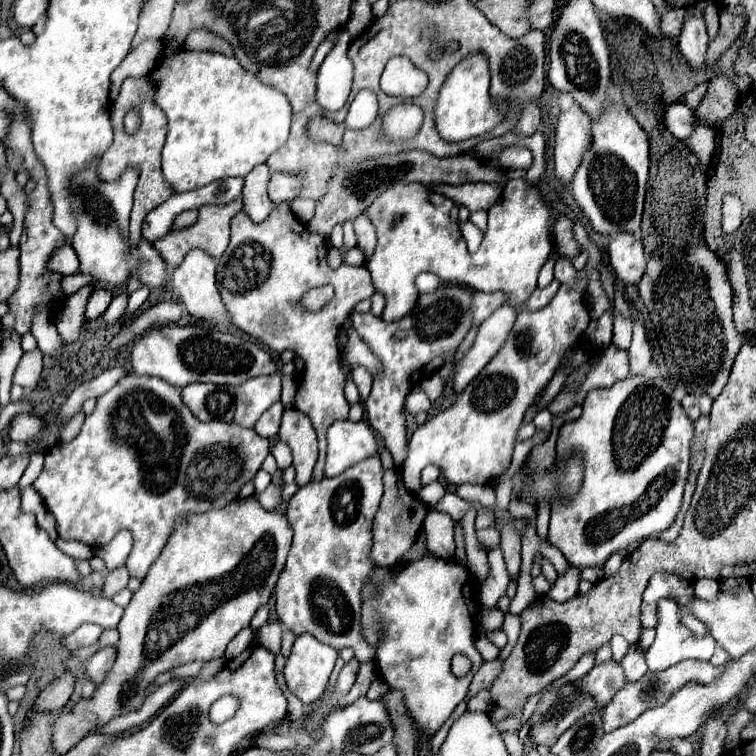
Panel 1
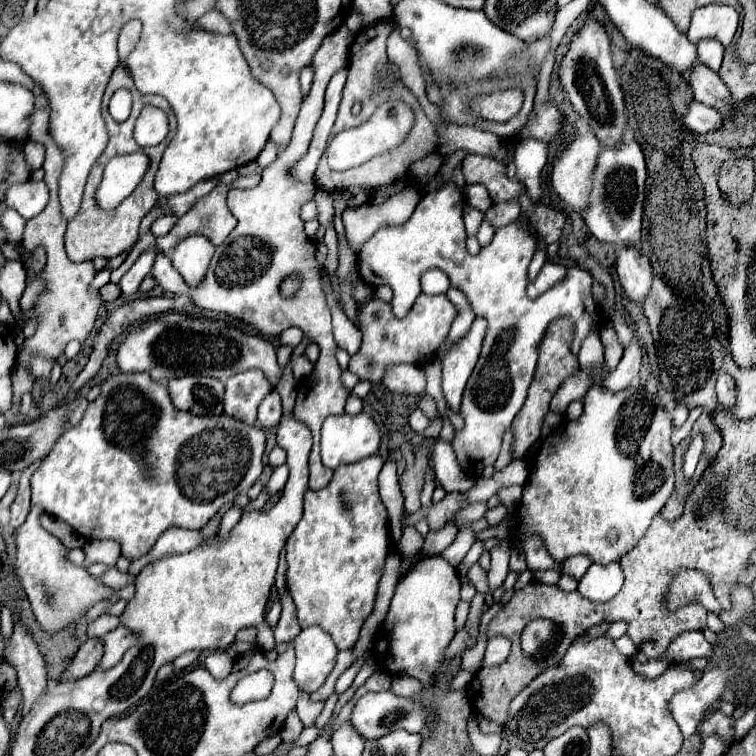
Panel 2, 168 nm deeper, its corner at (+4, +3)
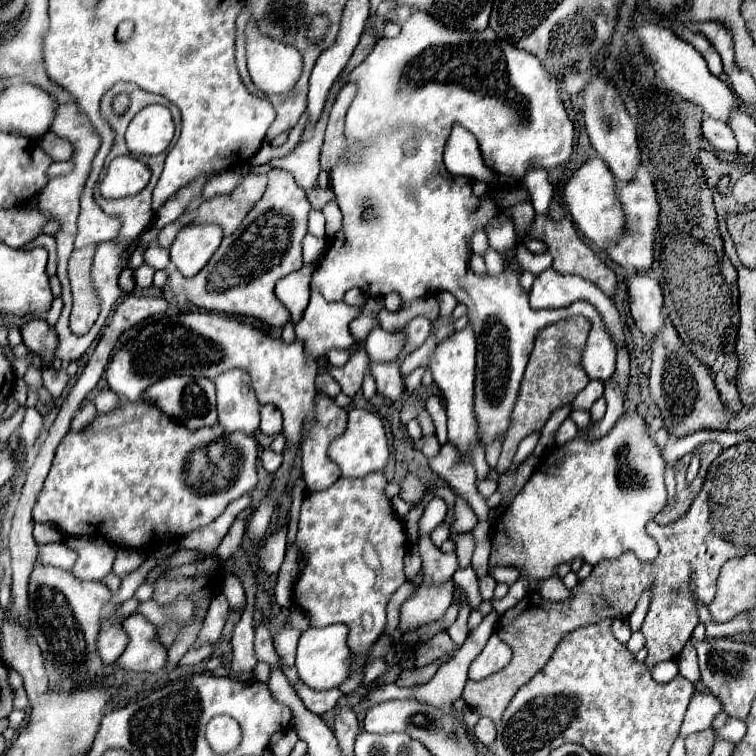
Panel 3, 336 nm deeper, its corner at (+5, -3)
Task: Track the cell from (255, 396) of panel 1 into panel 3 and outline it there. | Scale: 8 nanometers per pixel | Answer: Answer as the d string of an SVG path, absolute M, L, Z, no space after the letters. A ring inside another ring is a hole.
M231 370L231 372L225 372L223 376L217 376L213 382L217 386L219 424L223 424L223 428L227 432L241 430L241 432L253 434L259 428L259 408L261 408L261 404L259 404L257 394L251 386L251 376L245 370Z

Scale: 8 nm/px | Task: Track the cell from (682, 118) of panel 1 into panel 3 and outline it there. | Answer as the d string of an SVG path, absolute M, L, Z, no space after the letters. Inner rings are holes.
M705 118L701 124L703 136L717 148L717 150L725 150L725 152L737 152L737 144L735 144L735 136L731 132L731 128L715 118Z

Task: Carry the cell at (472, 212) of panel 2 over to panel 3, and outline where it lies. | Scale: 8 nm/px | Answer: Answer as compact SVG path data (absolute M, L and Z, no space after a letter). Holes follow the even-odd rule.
M475 230L473 238L471 238L471 250L475 254L483 254L487 250L487 236L485 236L485 230Z

